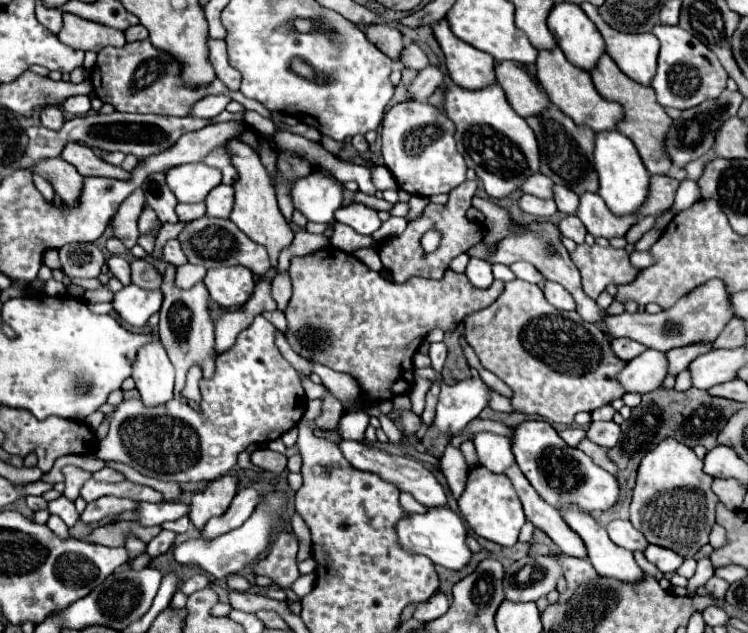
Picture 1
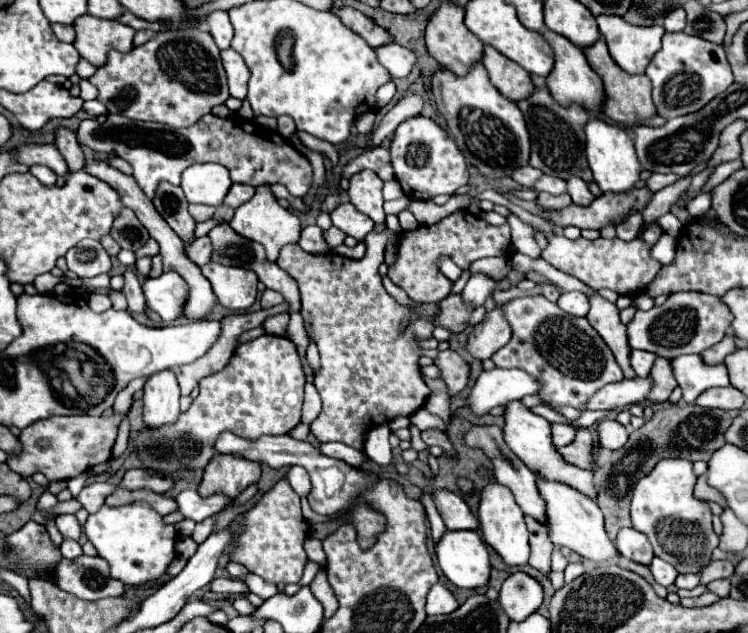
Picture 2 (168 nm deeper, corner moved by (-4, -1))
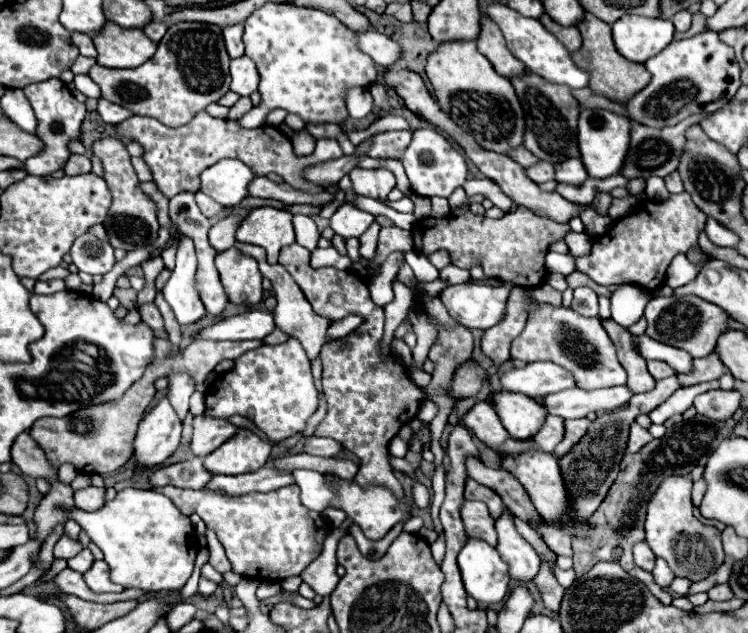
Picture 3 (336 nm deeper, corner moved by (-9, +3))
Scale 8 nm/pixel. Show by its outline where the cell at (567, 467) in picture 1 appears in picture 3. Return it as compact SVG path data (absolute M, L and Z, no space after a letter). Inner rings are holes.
M502 389L492 393L490 399L496 415L512 439L530 439L536 435L536 429L540 429L546 417L546 411L538 401L520 393Z

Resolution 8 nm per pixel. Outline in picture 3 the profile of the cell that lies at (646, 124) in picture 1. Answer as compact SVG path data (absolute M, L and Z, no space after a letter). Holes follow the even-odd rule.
M584 13L582 21L578 23L578 31L582 33L582 47L572 55L572 59L580 69L590 73L590 85L588 87L594 93L624 103L650 83L650 73L644 65L628 61L616 51L608 23L596 19L592 13Z

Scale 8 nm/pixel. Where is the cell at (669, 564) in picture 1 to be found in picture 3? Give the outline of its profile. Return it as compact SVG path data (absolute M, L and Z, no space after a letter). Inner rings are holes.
M656 559L656 569L652 571L652 575L654 575L654 581L656 581L662 589L668 589L668 585L670 585L672 579L674 579L674 573L670 571L668 563L664 563L664 559Z

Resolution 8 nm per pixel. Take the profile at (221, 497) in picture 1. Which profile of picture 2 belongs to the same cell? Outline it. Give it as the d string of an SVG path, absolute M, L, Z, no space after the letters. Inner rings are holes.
M217 455L211 459L203 473L203 481L199 485L199 495L215 495L223 493L235 499L249 485L257 483L261 477L261 465L247 461L235 455Z

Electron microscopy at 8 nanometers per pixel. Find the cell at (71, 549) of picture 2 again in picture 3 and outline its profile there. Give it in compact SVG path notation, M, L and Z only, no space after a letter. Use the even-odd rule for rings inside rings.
M82 549L76 557L72 557L72 559L68 561L68 567L70 567L72 571L82 573L82 571L88 571L88 569L92 567L92 563L94 563L94 557L92 557L90 549Z

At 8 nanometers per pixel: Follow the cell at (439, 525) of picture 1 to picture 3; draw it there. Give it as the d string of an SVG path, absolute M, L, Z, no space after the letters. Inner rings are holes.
M468 539L458 555L458 567L468 595L478 603L492 607L506 597L510 585L508 565L486 541Z

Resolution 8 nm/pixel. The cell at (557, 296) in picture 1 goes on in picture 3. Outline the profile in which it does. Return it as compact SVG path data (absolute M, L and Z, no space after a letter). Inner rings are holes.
M590 287L574 289L572 309L584 317L598 317L598 295Z

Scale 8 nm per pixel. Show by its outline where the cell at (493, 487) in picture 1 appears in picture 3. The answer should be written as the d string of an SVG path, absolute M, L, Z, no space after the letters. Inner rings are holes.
M504 513L500 519L496 519L496 531L498 531L496 549L500 557L510 565L510 577L520 585L532 581L534 575L540 571L540 557L518 535L510 513Z

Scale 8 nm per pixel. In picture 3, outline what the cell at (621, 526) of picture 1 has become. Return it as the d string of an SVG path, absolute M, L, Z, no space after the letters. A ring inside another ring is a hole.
M636 543L634 545L634 561L640 569L644 571L652 571L654 569L654 561L656 555L652 555L652 549L648 547L648 543Z

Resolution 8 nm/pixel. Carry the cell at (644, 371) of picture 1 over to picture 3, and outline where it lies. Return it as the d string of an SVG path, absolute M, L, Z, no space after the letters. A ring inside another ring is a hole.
M626 385L584 391L584 389L566 389L542 399L542 405L548 413L558 415L562 419L580 419L586 417L590 411L612 411L624 407L630 401L632 393Z

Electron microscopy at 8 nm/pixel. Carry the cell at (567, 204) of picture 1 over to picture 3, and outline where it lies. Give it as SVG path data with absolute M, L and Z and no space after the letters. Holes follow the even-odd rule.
M538 161L536 167L528 167L526 169L526 175L534 181L534 183L546 183L550 179L554 179L554 167L552 163L544 163L544 161Z

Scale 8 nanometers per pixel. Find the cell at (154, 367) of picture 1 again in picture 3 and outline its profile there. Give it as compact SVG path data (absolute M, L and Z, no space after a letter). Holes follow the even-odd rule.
M168 397L160 399L156 407L142 419L132 443L132 457L136 469L154 469L164 463L180 445L182 423L172 409Z

